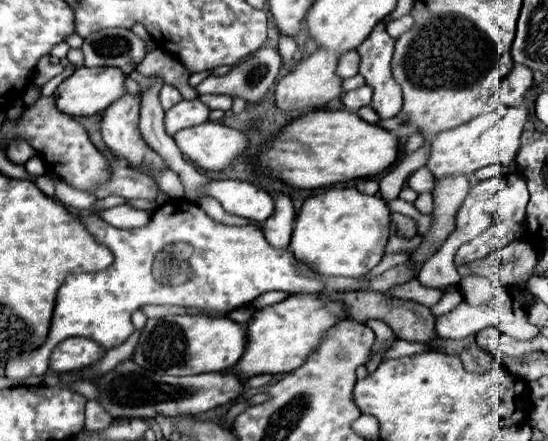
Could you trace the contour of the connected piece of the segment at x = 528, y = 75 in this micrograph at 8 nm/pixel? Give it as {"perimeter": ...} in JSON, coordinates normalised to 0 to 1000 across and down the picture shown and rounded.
{"perimeter":[[[938,147],[934,166],[923,175],[923,197],[909,211],[909,234],[927,243],[949,243],[967,193],[971,193],[971,161],[956,147]]]}

